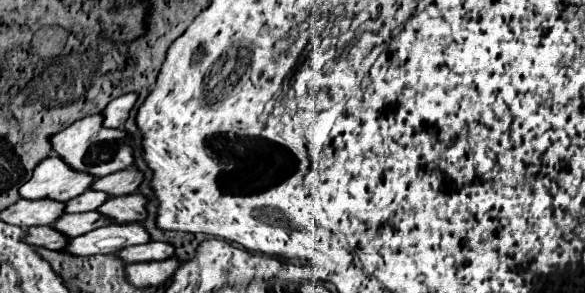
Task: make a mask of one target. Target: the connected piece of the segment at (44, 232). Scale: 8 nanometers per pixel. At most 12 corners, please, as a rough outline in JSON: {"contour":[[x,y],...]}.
{"contour":[[50,227],[26,229],[28,245],[62,251],[66,235]]}

